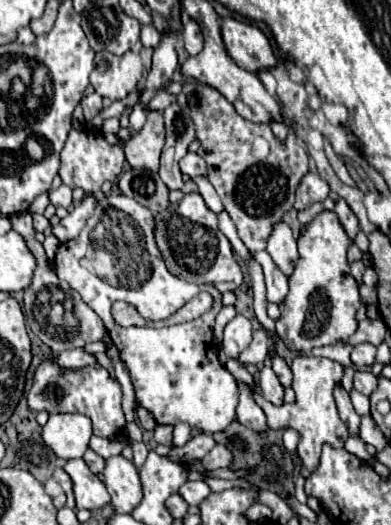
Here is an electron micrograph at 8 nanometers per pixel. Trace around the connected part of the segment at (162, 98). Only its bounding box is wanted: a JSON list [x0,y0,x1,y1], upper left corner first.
[148,89,176,111]

